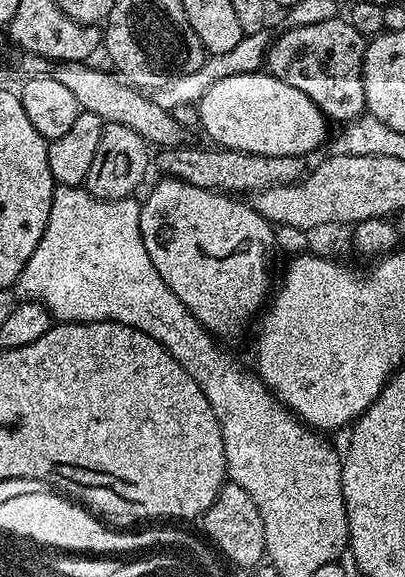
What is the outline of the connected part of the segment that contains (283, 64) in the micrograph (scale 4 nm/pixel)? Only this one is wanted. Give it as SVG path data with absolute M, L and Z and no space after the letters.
M345 17L324 20L324 24L308 24L304 28L289 27L270 43L265 69L273 76L300 88L316 108L334 124L345 124L362 117L366 101L362 95L362 61L366 55L367 39L352 28Z

